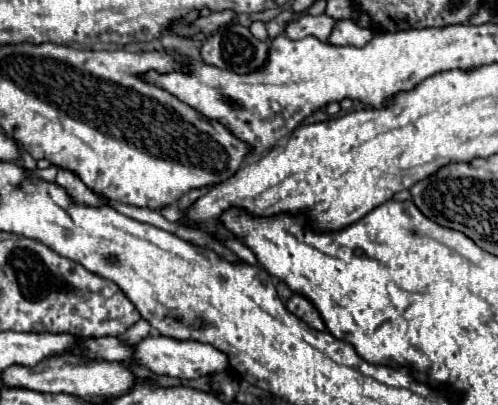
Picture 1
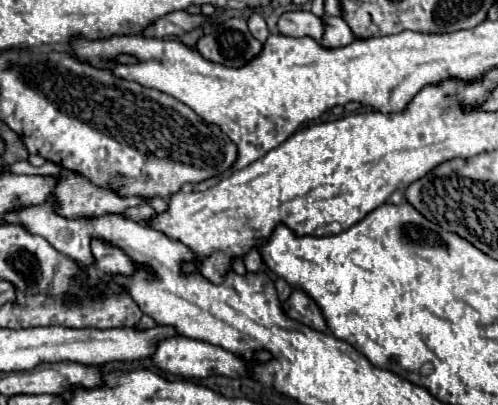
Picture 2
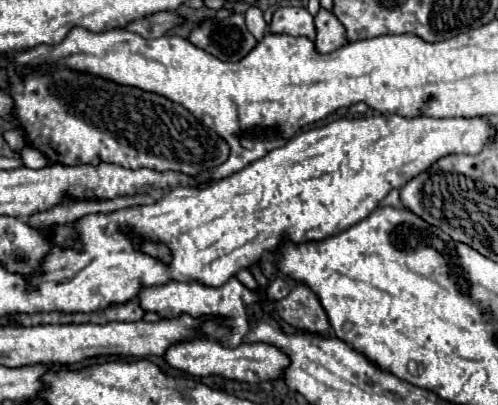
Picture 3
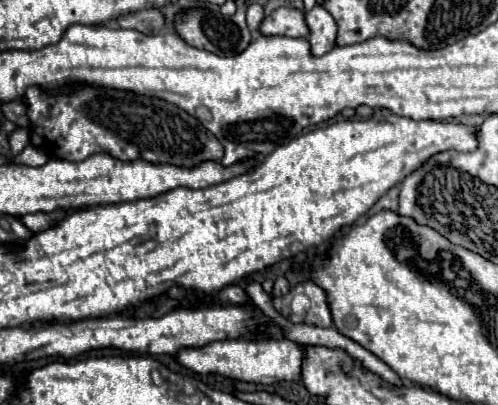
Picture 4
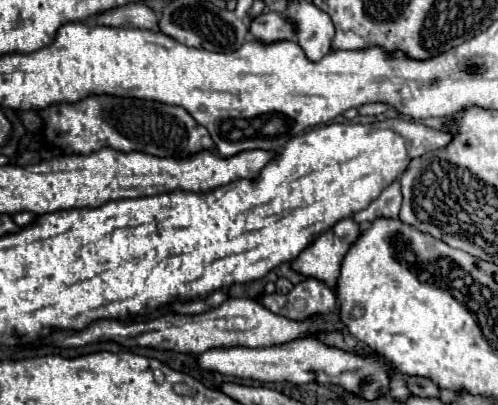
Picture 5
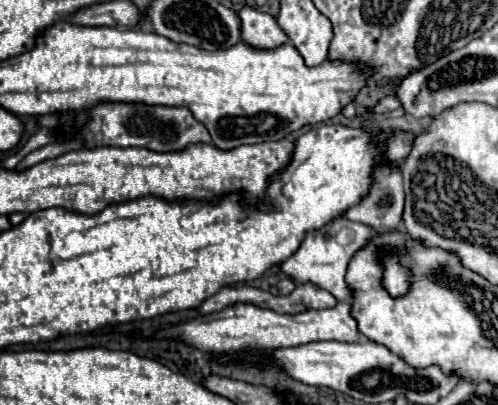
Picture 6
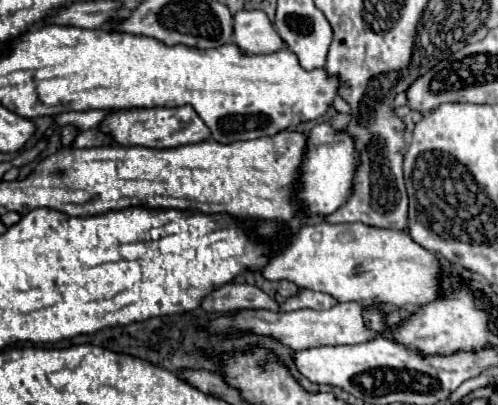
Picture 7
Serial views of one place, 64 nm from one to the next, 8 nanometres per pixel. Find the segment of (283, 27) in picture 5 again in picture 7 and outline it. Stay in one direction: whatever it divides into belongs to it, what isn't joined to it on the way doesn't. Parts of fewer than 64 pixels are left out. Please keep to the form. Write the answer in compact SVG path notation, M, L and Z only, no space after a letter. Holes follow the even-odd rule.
M240 10L234 16L234 42L246 54L270 54L286 46L262 10Z

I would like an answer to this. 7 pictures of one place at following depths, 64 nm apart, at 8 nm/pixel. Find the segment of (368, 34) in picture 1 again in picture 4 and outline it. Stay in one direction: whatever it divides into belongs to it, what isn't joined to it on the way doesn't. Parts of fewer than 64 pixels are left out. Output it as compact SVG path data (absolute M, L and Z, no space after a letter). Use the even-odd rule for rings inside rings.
M314 6L314 10L306 12L306 22L310 28L308 42L312 46L314 56L322 56L336 46L336 20L324 6Z

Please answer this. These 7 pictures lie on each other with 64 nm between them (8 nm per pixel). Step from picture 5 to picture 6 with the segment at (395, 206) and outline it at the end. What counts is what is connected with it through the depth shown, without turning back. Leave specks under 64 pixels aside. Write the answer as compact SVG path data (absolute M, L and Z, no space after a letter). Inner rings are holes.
M380 166L374 174L374 186L370 194L344 216L354 222L372 226L374 230L394 230L402 224L404 190L398 168Z

